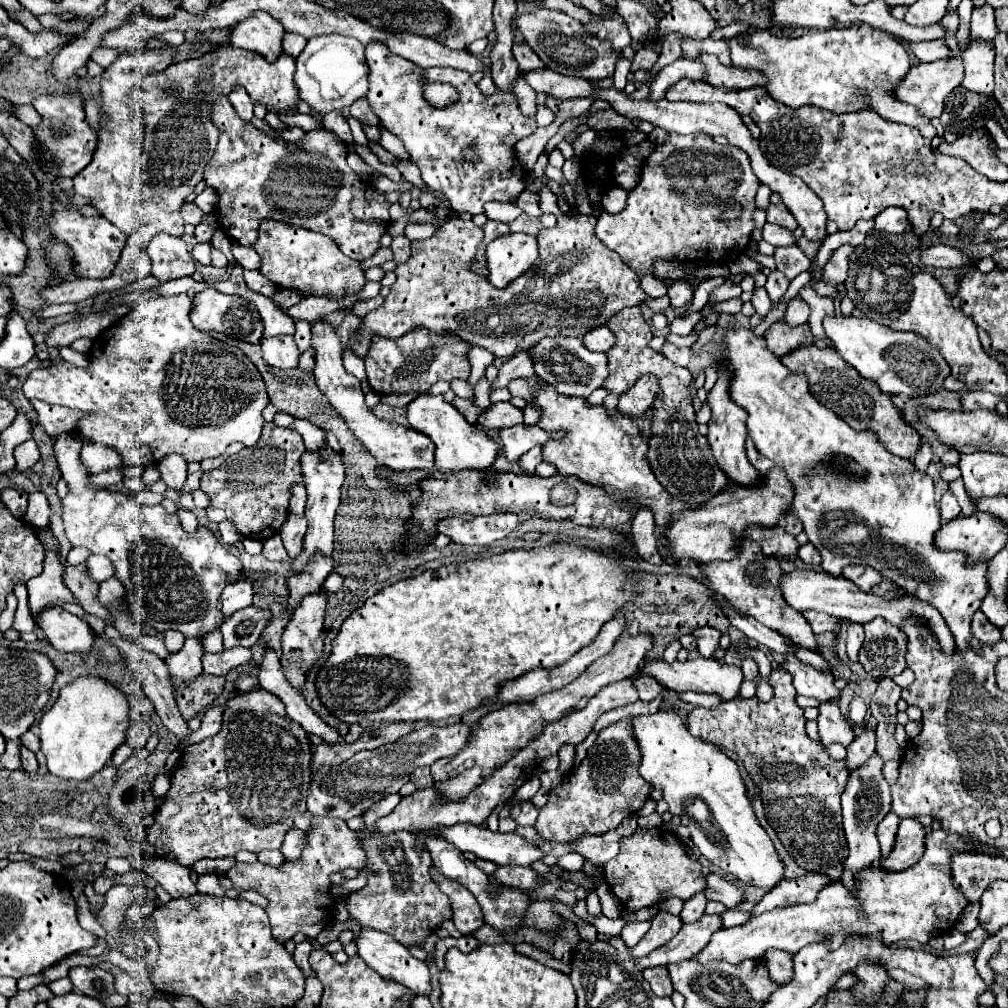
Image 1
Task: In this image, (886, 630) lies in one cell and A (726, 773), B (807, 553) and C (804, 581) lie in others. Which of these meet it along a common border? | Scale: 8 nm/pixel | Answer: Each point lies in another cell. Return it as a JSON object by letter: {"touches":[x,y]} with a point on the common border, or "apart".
{"A":"apart","B":"apart","C":{"touches":[884,619]}}

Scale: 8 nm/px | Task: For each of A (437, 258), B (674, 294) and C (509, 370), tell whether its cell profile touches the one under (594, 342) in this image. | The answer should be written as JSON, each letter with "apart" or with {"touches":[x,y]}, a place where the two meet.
{"A":{"touches":[591,329]},"B":"apart","C":"apart"}

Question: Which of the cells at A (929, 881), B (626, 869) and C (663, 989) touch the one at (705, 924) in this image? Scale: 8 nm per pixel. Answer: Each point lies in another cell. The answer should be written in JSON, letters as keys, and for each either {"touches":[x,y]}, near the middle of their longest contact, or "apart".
{"A":{"touches":[708,943]},"B":"apart","C":{"touches":[654,965]}}

